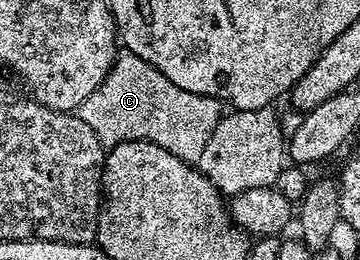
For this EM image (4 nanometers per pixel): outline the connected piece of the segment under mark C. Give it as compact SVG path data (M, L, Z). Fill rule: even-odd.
M127 52L116 55L109 72L96 90L80 105L78 116L98 136L105 147L119 142L153 142L189 164L199 163L210 132L222 117L222 106L215 98L198 96L170 84L158 68Z

